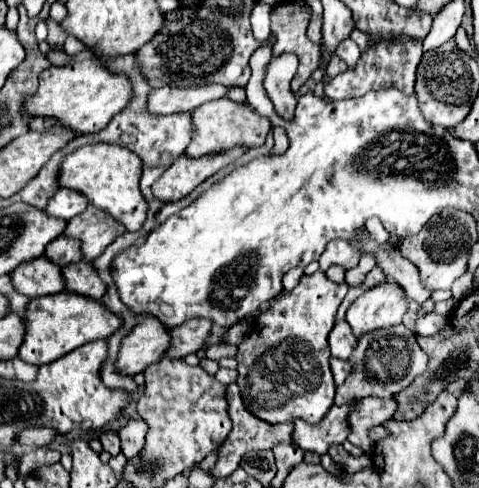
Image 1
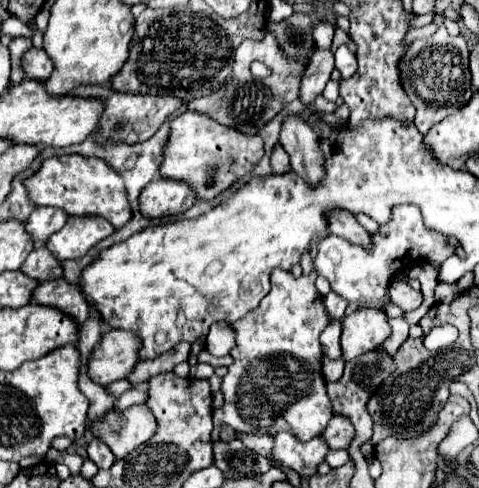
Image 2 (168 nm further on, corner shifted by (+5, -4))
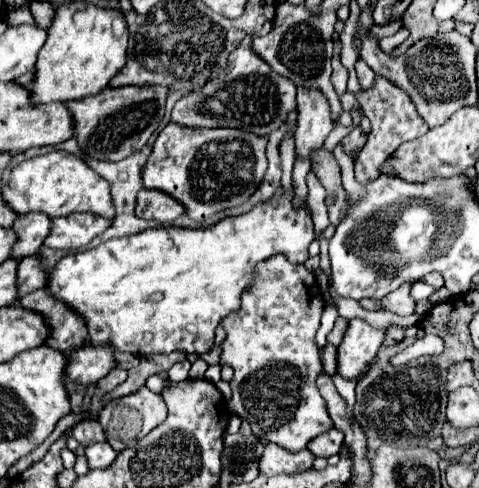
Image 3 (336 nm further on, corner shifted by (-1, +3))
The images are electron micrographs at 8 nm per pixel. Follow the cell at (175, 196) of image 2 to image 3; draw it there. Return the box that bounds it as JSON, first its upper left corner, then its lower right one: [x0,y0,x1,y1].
[136,190,184,224]

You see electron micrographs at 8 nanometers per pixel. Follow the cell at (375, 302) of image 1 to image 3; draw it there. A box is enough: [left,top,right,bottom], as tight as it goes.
[336,320,384,380]

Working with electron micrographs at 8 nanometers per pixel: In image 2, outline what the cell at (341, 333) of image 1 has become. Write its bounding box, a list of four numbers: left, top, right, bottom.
[320,321,342,359]

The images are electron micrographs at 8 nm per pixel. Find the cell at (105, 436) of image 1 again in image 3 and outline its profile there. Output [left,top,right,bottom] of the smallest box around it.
[86,442,116,470]

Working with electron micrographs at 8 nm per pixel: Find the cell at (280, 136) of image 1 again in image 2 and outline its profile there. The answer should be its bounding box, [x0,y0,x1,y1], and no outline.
[270,145,290,173]

